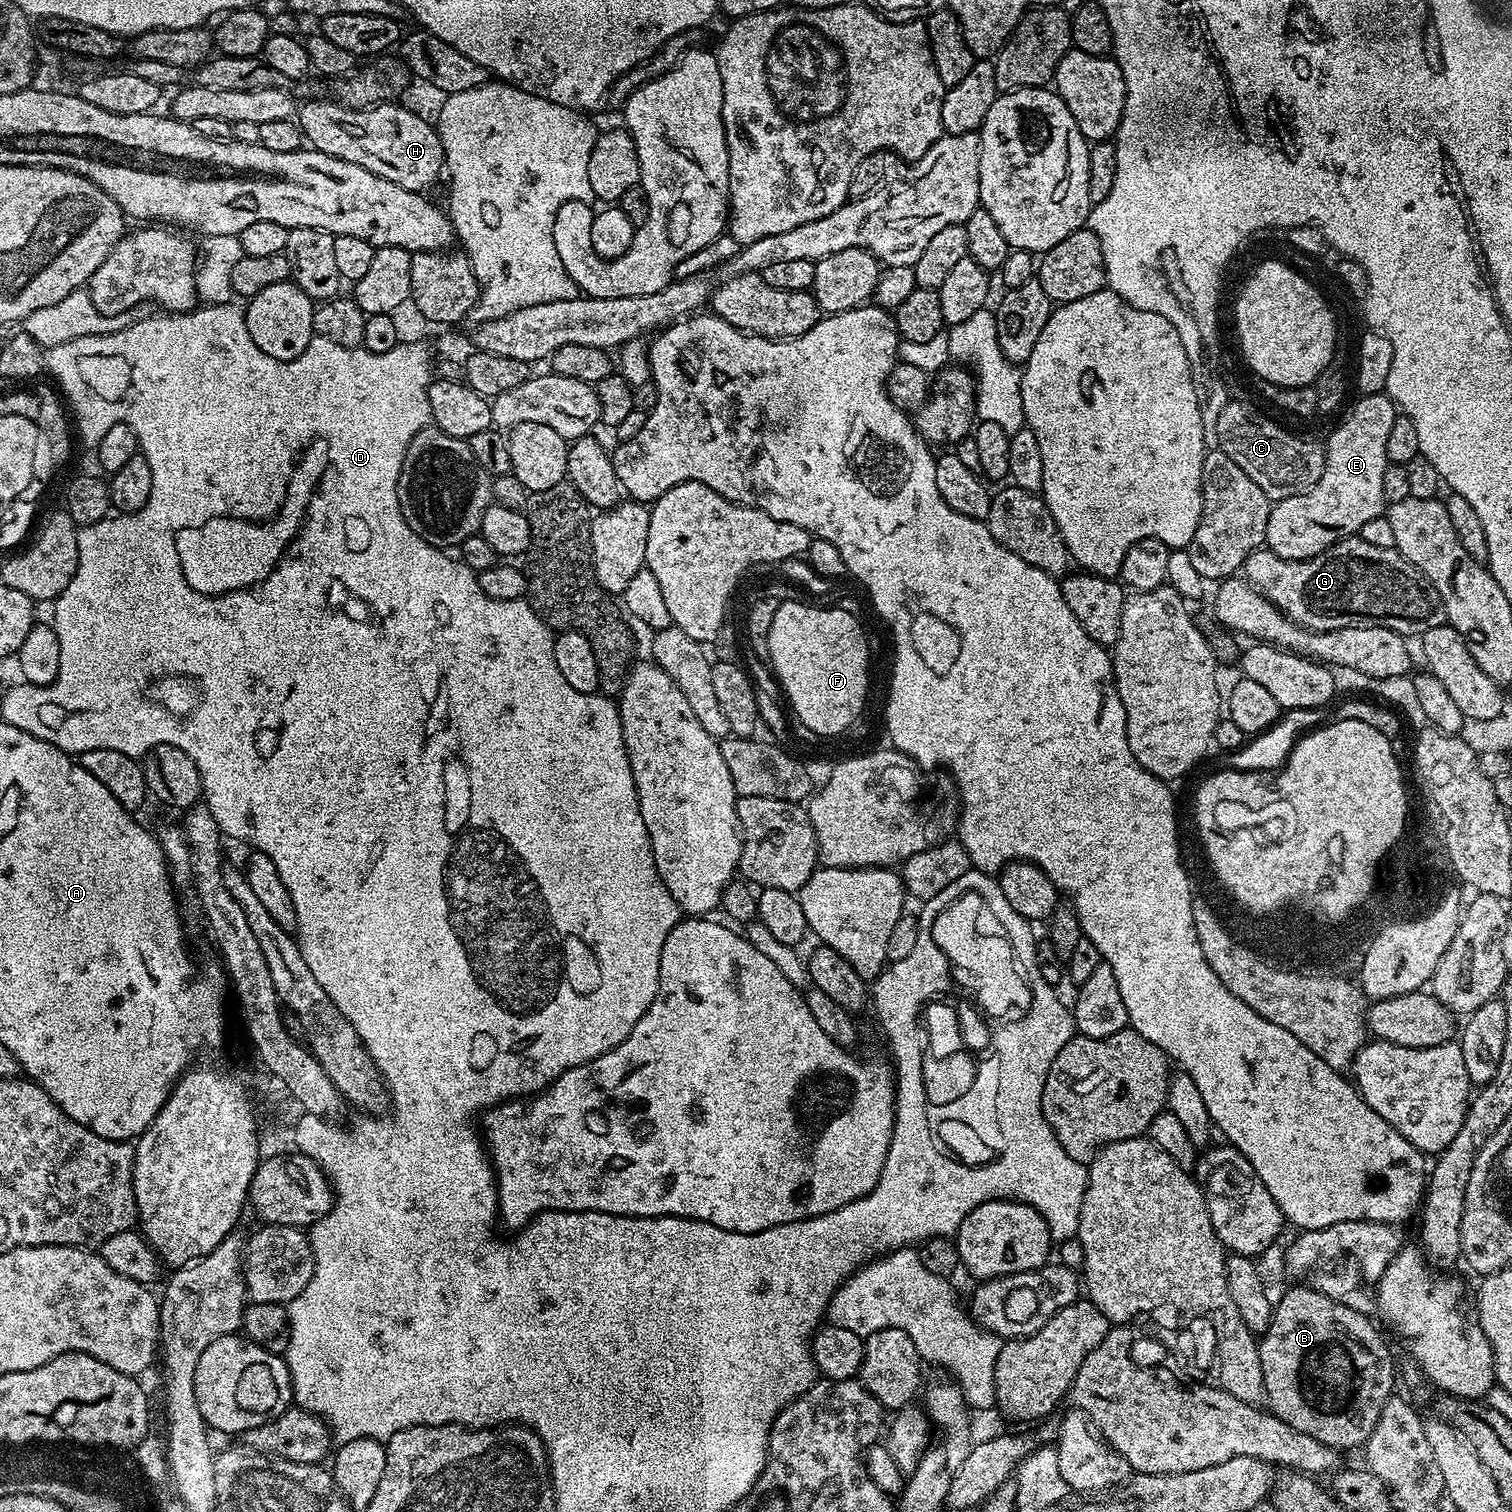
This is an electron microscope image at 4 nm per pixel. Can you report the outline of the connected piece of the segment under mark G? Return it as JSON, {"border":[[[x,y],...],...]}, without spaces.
{"border":[[[1358,538],[1340,540],[1309,560],[1287,560],[1278,558],[1278,554],[1273,552],[1261,550],[1246,558],[1242,576],[1283,616],[1295,620],[1310,632],[1329,632],[1373,624],[1394,630],[1405,638],[1416,638],[1420,633],[1445,623],[1444,607],[1438,590],[1434,590],[1432,583],[1396,547],[1385,550],[1379,546],[1370,546],[1370,542],[1362,542]]]}

